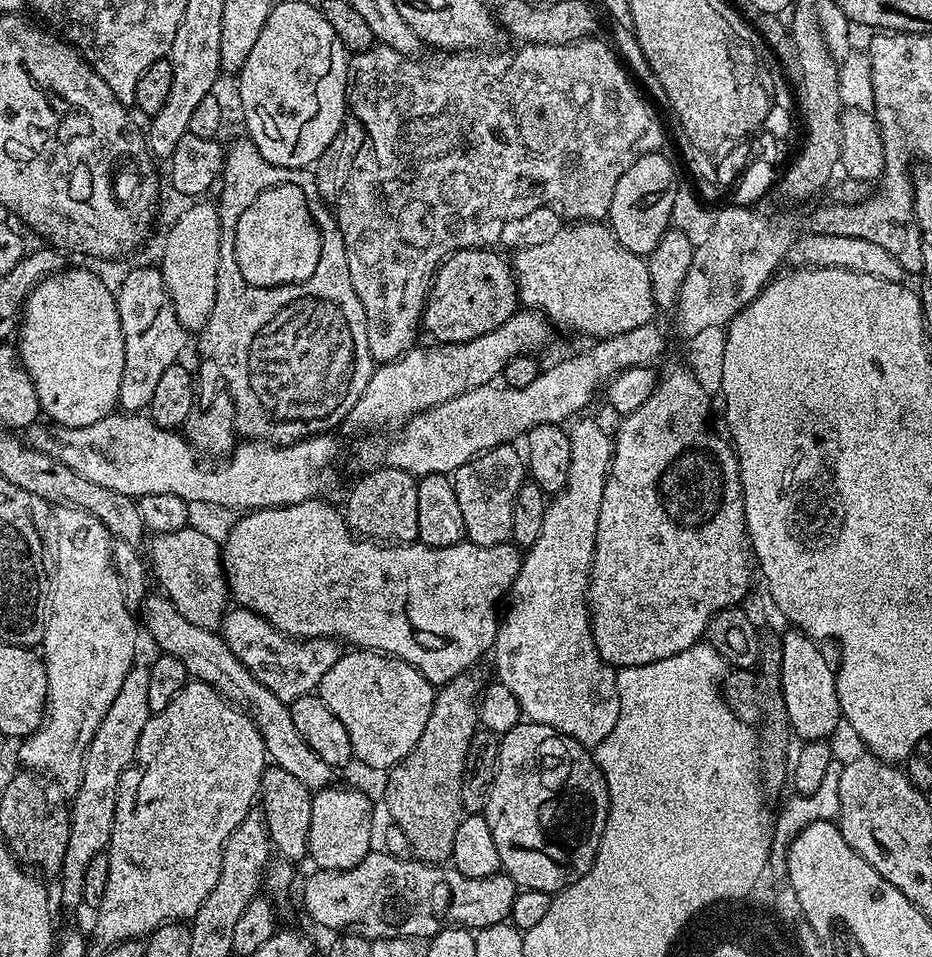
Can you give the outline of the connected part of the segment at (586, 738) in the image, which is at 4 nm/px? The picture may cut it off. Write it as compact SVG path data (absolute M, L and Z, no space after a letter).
M577 419L575 423L571 425L573 428L570 428L568 432L568 437L570 438L570 478L566 482L564 489L555 493L555 495L549 499L548 509L546 510L546 522L542 522L542 534L538 534L538 542L534 542L532 547L523 553L520 569L506 597L508 609L506 609L505 612L503 609L502 615L498 620L494 657L496 656L495 679L499 681L499 683L505 684L507 688L509 688L510 694L514 694L521 713L523 713L531 723L550 726L554 730L558 730L562 734L574 738L582 747L594 750L604 741L606 734L610 734L610 730L614 730L614 726L620 717L620 695L618 694L618 682L616 681L617 669L606 663L598 654L598 646L592 633L592 618L588 611L588 582L592 578L592 563L594 562L596 535L598 534L598 510L602 510L602 498L606 490L608 473L612 471L612 449L614 447L614 440L609 433L607 436L594 421L579 420L580 419Z

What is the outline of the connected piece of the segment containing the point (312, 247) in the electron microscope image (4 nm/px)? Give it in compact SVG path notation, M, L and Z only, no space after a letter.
M278 188L260 196L256 202L254 198L244 206L244 210L236 216L232 224L232 250L234 262L238 268L318 268L322 262L324 252L324 236L316 234L318 226L312 217L314 206L306 206L306 197L298 188Z

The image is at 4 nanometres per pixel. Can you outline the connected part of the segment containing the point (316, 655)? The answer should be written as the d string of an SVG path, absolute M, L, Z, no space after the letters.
M239 606L229 607L222 621L224 644L232 651L234 658L270 690L286 702L303 696L313 695L319 689L322 678L334 662L342 655L342 648L334 640L295 640L282 634L266 618L256 612Z

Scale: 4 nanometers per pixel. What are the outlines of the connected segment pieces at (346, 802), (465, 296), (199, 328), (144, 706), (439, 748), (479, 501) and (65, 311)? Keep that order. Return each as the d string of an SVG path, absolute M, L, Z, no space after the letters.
M321 788L313 795L310 806L310 838L308 856L321 872L350 870L373 851L372 804L364 792L356 788Z
M467 248L461 252L454 253L453 256L448 257L447 260L441 264L439 270L436 272L436 277L432 279L432 288L428 291L428 300L424 303L424 318L422 321L423 331L429 332L432 335L433 341L442 344L457 344L458 342L470 342L474 338L478 338L482 334L490 334L494 330L498 330L498 326L502 326L508 319L516 313L518 310L518 297L517 297L517 285L516 275L513 272L513 265L503 260L502 257L496 253L496 250L489 250L487 248Z
M192 202L188 209L177 218L168 232L168 241L164 244L164 253L160 256L158 267L165 286L174 306L174 314L178 322L184 327L185 333L203 333L206 322L210 318L210 310L214 310L214 298L218 286L218 250L220 249L220 213L217 205L200 204L204 202Z
M133 670L126 674L126 678L122 678L122 687L118 689L114 702L110 702L110 710L106 710L84 755L84 771L78 781L80 789L72 800L72 808L70 807L66 854L62 858L58 877L60 900L68 908L81 907L84 904L82 877L86 875L94 854L105 851L110 842L120 780L136 759L136 747L138 738L142 738L142 726L146 726L148 717L152 715L148 705L149 687L150 674L146 670Z
M467 672L452 679L449 683L437 689L434 706L426 727L418 740L414 750L406 758L389 769L388 780L384 788L384 802L391 817L389 819L406 834L410 841L413 857L424 863L445 863L453 852L454 835L465 816L461 802L462 781L464 780L466 751L470 742L478 731L479 723L479 696L482 683Z
M500 444L497 448L476 456L466 462L454 473L451 473L454 494L458 494L458 507L462 509L462 522L467 543L478 546L498 546L511 537L510 518L514 514L514 498L518 498L518 490L526 482L526 460L516 446Z
M70 268L47 276L37 288L32 289L24 300L18 325L20 360L38 390L41 413L61 428L91 426L117 411L120 402L118 390L122 386L126 358L122 322L113 289L108 289L94 273L84 268Z

